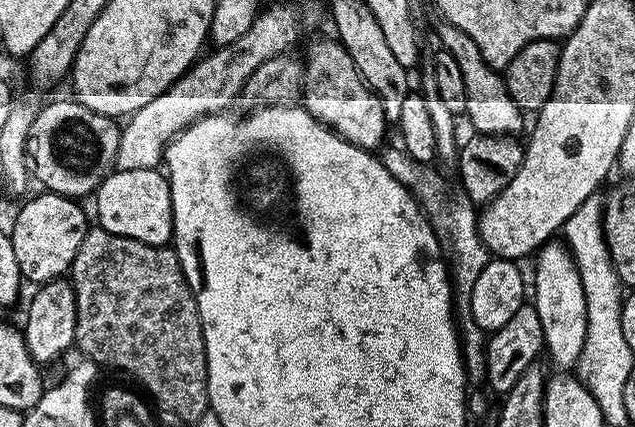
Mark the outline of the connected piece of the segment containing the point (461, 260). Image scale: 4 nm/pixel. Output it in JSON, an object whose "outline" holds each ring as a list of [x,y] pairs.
{"outline":[[[398,147],[384,149],[381,159],[386,169],[389,170],[393,178],[397,178],[402,185],[420,203],[420,207],[430,215],[433,229],[438,235],[448,240],[453,258],[451,257],[451,272],[453,285],[453,310],[458,331],[461,335],[461,351],[464,358],[464,368],[467,371],[468,383],[482,385],[487,376],[487,353],[486,353],[486,333],[476,324],[472,314],[472,292],[474,283],[477,282],[478,275],[491,259],[490,252],[483,244],[478,230],[478,213],[474,204],[466,196],[447,204],[449,198],[447,188],[442,176],[434,167],[419,164],[412,159],[407,152]]]}

